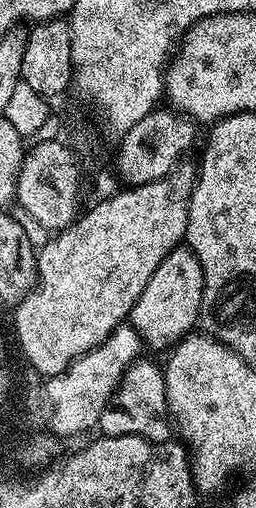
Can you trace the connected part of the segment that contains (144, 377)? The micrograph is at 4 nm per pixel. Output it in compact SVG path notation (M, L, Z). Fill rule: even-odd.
M142 356L132 362L125 375L121 377L121 383L101 413L99 430L102 435L111 438L139 436L149 442L170 441L171 415L165 395L165 375L158 363L156 366L155 363L148 362L147 358Z

